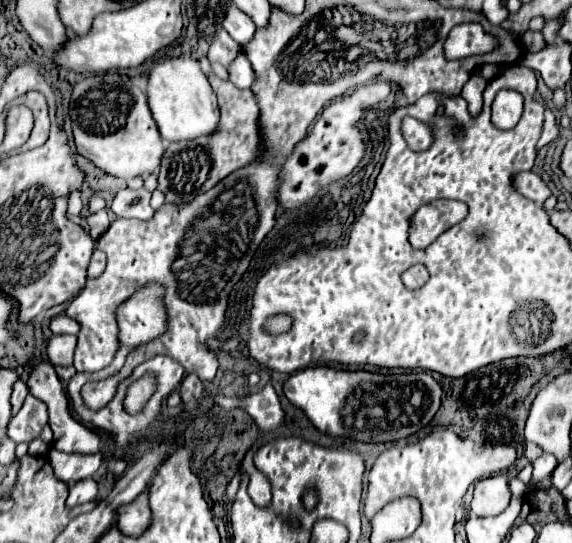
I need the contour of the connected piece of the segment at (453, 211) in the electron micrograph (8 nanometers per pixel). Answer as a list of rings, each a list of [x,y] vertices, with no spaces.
[[[434,200],[422,206],[414,214],[414,232],[410,232],[410,244],[414,248],[430,246],[444,230],[466,218],[466,214],[466,204],[454,200]]]

